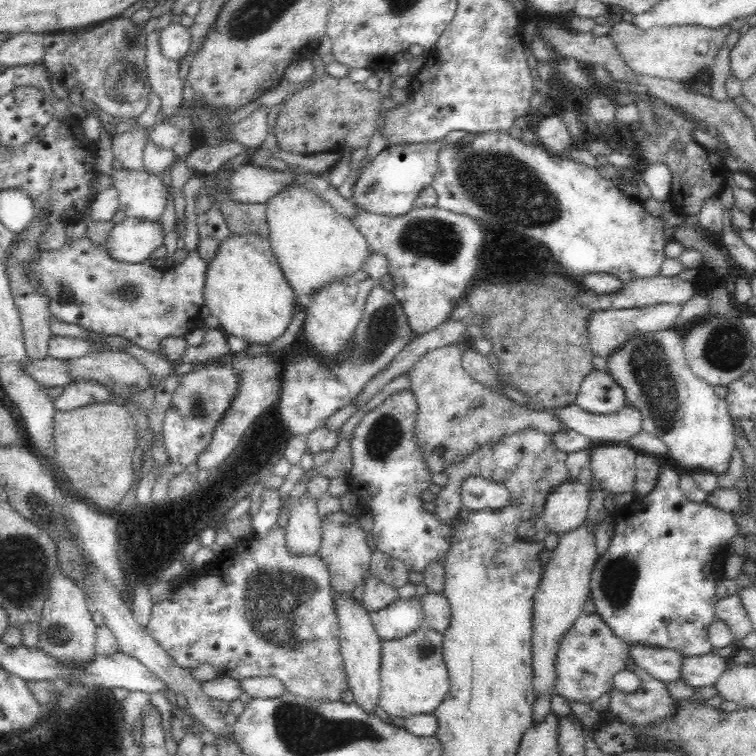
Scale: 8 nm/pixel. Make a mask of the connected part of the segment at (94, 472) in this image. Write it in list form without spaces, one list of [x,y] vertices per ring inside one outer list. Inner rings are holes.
[[[96,402],[69,410],[55,411],[52,443],[54,463],[64,472],[74,492],[102,508],[116,508],[132,485],[136,427],[141,419],[120,402]]]

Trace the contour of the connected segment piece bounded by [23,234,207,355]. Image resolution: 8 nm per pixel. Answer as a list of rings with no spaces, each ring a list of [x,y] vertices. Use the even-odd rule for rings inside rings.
[[[85,234],[76,240],[68,239],[59,249],[40,251],[37,259],[23,267],[27,278],[35,280],[39,292],[47,296],[50,315],[58,321],[82,326],[100,335],[122,337],[156,355],[161,352],[164,338],[184,337],[197,327],[201,307],[205,305],[203,296],[207,261],[196,250],[188,251],[181,264],[162,270],[152,266],[150,259],[137,263],[118,261],[108,253],[106,244],[94,245]]]

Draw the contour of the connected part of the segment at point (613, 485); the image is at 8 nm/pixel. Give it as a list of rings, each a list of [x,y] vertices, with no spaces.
[[[603,443],[590,452],[593,478],[615,495],[634,491],[637,454],[636,449],[624,443]]]

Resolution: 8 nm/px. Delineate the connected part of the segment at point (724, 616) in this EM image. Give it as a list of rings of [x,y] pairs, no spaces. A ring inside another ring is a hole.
[[[738,594],[718,599],[715,606],[715,618],[723,620],[728,625],[736,642],[753,631],[750,617]]]

